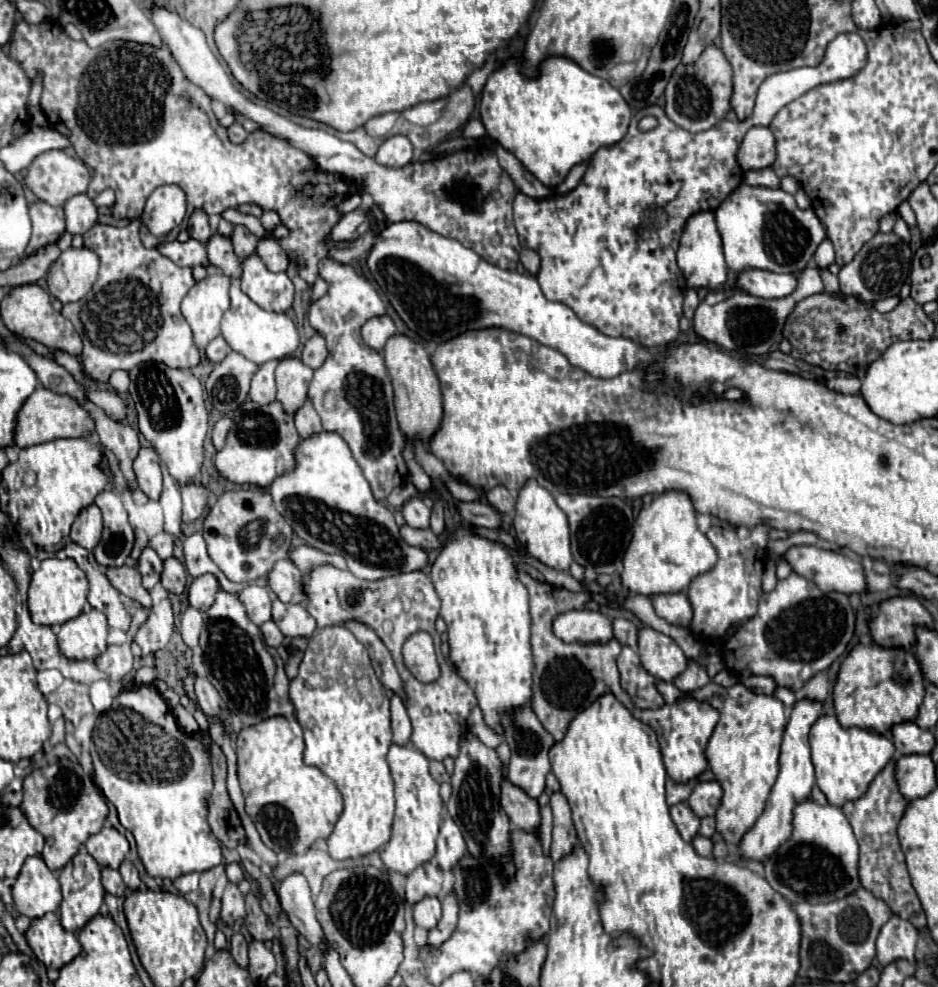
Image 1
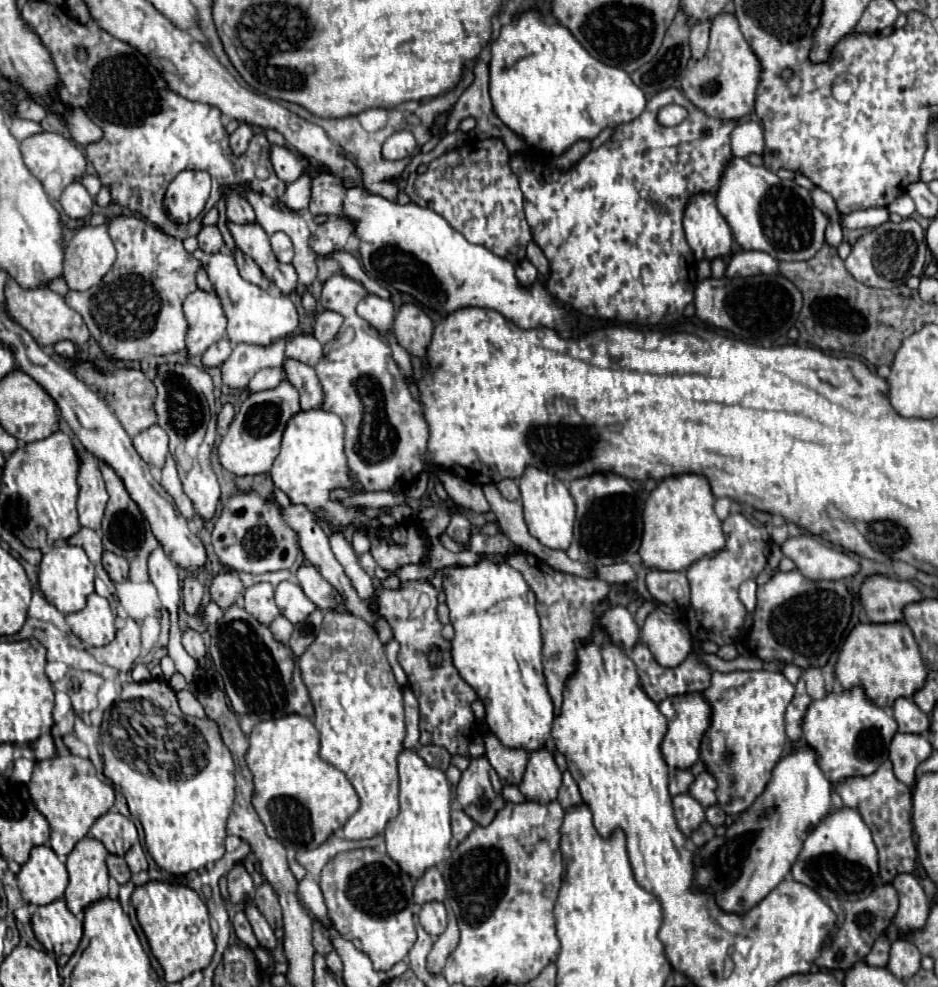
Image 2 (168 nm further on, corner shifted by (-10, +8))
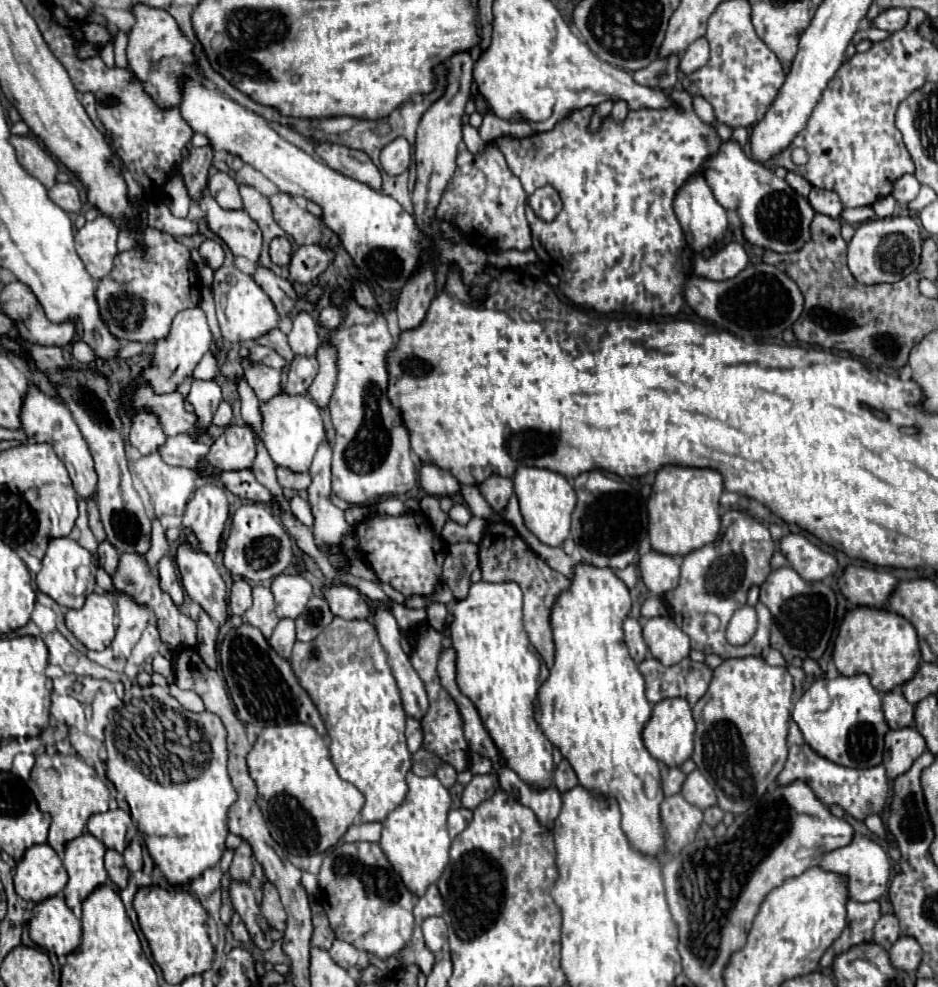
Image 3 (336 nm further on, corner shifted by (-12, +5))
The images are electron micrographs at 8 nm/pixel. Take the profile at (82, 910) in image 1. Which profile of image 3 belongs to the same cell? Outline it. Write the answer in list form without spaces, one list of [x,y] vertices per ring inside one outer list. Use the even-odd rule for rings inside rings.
[[[89,833],[67,843],[63,865],[69,873],[69,881],[63,893],[71,909],[79,907],[97,887],[107,881],[103,855],[105,845]]]

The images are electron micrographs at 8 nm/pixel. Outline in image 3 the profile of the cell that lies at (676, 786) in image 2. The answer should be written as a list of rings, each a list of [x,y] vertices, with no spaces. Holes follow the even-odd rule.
[[[661,765],[661,779],[663,779],[663,793],[665,797],[671,797],[681,791],[687,775],[679,767],[665,767]]]

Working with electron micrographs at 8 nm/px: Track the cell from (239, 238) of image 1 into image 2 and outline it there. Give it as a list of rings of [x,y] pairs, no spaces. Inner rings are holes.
[[[223,186],[223,188],[221,188],[221,196],[225,198],[227,218],[229,218],[231,222],[245,224],[245,222],[253,222],[253,220],[255,220],[255,212],[253,212],[251,204],[239,194],[237,188]]]

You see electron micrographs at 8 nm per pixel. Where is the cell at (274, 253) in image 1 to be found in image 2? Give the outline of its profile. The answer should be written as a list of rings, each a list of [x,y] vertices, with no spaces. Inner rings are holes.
[[[275,232],[271,236],[271,248],[273,248],[279,262],[291,262],[293,260],[293,244],[285,232]]]

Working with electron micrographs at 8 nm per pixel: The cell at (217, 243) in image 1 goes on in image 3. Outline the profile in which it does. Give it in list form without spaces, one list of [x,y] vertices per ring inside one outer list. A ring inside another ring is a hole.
[[[257,267],[253,279],[271,297],[279,315],[287,315],[293,309],[297,295],[295,295],[295,289],[289,279],[279,277],[271,269],[265,269],[265,267]]]

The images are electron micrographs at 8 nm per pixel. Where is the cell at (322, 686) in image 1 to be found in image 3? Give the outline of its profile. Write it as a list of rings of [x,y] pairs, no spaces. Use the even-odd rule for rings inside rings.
[[[335,617],[329,623],[329,627],[325,627],[325,631],[319,635],[319,639],[313,639],[309,643],[301,643],[301,641],[295,643],[291,665],[301,687],[309,693],[315,707],[319,709],[319,715],[329,735],[331,761],[339,777],[353,783],[365,795],[361,821],[383,823],[387,815],[403,803],[407,795],[405,773],[411,769],[411,753],[405,743],[407,715],[401,703],[401,693],[399,693],[397,681],[393,679],[393,673],[389,671],[387,655],[377,639],[375,627],[367,619],[347,621],[347,619]]]

